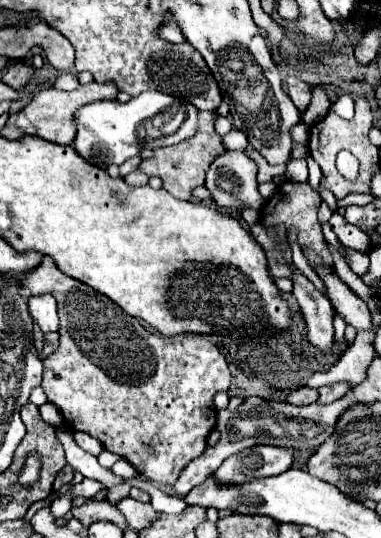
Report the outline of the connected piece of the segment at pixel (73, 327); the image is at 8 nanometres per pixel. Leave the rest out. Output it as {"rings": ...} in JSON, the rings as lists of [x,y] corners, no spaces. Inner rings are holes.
{"rings":[[[44,256],[44,260],[42,260],[36,268],[32,268],[32,272],[26,272],[24,276],[20,276],[20,284],[22,284],[22,288],[28,288],[32,296],[36,296],[36,294],[40,296],[40,292],[50,292],[50,294],[56,298],[56,302],[58,302],[58,314],[60,314],[60,330],[58,330],[58,332],[60,332],[60,346],[58,346],[58,350],[56,350],[54,354],[50,354],[50,356],[44,360],[42,390],[46,392],[48,400],[58,406],[58,410],[62,412],[62,416],[64,416],[64,420],[68,422],[68,426],[74,428],[74,430],[80,430],[80,432],[86,432],[86,434],[98,438],[98,440],[102,442],[102,446],[106,446],[106,450],[124,456],[124,458],[136,468],[136,472],[142,474],[142,476],[146,476],[148,480],[152,480],[152,482],[156,482],[156,484],[166,484],[166,486],[168,486],[168,484],[174,484],[176,478],[178,478],[178,474],[180,474],[180,470],[182,470],[190,460],[198,458],[198,456],[204,452],[204,448],[206,448],[206,438],[208,438],[208,434],[212,432],[212,428],[216,426],[214,394],[220,392],[220,390],[228,390],[228,386],[230,386],[232,374],[230,374],[228,362],[226,362],[226,358],[220,354],[220,350],[218,350],[212,342],[208,342],[208,340],[204,340],[204,338],[188,338],[188,336],[184,336],[184,338],[162,338],[162,336],[158,336],[158,334],[154,334],[154,332],[148,334],[148,336],[140,336],[140,334],[138,334],[138,320],[136,320],[136,318],[128,316],[124,310],[118,308],[118,304],[114,304],[114,302],[112,302],[110,298],[106,298],[104,294],[92,290],[92,288],[86,286],[84,282],[74,280],[74,278],[62,274],[62,272],[56,268],[56,264],[54,264],[54,260],[52,260],[50,256]]]}

